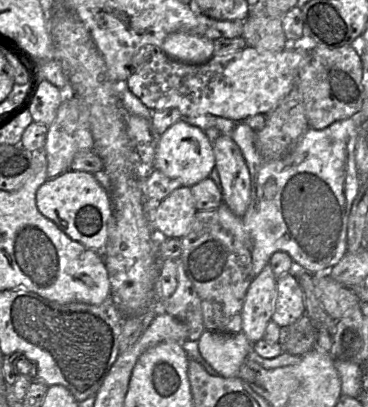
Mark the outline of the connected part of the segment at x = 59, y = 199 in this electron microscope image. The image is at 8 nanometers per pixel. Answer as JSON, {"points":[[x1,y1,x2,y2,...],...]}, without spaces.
{"points":[[68,170,47,179,37,190,36,205,43,216,54,222,72,240,102,253,108,238,111,199,93,173]]}

